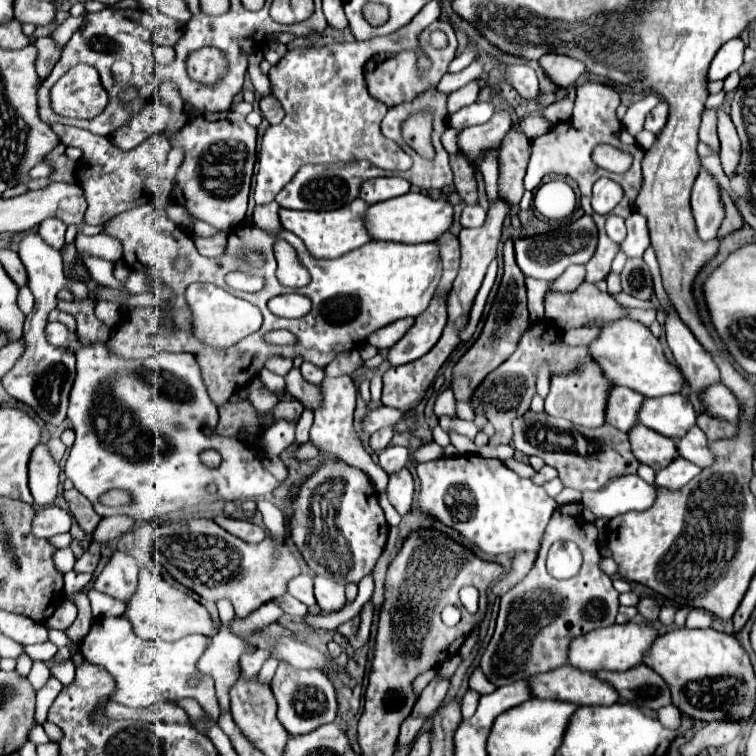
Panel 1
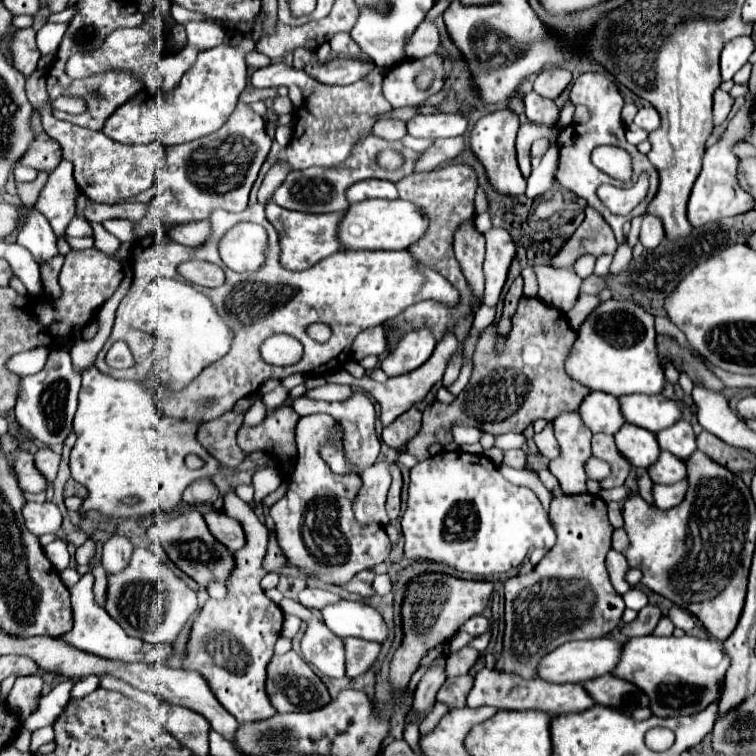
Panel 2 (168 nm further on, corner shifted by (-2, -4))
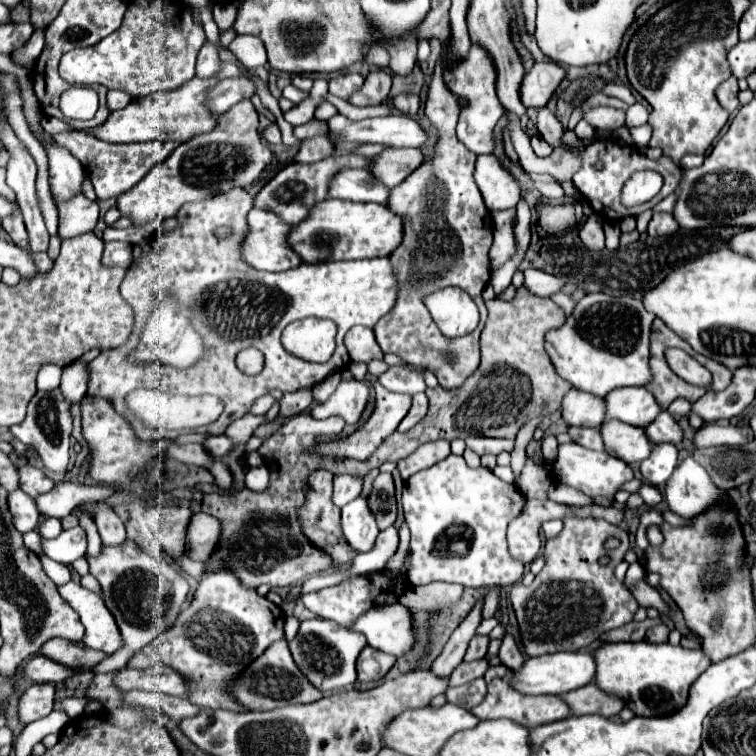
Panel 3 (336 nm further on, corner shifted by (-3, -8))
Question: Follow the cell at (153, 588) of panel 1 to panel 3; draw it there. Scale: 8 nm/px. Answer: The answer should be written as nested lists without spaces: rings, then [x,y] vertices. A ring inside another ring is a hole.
[[[126,538],[120,546],[102,546],[98,556],[86,554],[86,560],[90,564],[90,574],[104,590],[104,602],[114,614],[124,640],[124,646],[116,654],[104,658],[106,662],[100,662],[100,666],[96,666],[92,672],[118,672],[126,666],[130,656],[134,656],[140,648],[150,644],[152,638],[156,638],[160,632],[166,632],[174,624],[182,604],[188,598],[188,582],[168,562],[158,562],[142,552],[130,538]]]

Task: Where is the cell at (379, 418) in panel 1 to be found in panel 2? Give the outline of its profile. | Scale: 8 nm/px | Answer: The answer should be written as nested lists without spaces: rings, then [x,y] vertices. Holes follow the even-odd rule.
[[[355,392],[347,402],[317,402],[317,400],[311,400],[307,396],[299,396],[299,398],[293,398],[291,402],[293,410],[301,416],[307,416],[307,414],[315,414],[315,412],[325,412],[325,414],[331,414],[343,428],[345,428],[345,452],[349,456],[349,460],[353,464],[359,464],[361,470],[365,470],[367,466],[371,466],[377,456],[379,456],[379,438],[377,438],[377,410],[375,406],[369,402],[369,398],[361,392]]]

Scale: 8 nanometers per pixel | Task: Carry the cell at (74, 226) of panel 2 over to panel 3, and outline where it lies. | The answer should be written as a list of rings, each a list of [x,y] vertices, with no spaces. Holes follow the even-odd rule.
[[[76,194],[76,198],[70,198],[70,202],[60,202],[58,212],[60,238],[72,238],[90,232],[98,222],[98,202],[88,200],[84,194]]]

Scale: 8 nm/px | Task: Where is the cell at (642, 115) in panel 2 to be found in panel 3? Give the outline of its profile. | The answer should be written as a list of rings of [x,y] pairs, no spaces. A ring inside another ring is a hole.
[[[634,104],[626,110],[626,126],[632,128],[632,126],[642,126],[648,122],[648,110],[642,106],[642,104]]]

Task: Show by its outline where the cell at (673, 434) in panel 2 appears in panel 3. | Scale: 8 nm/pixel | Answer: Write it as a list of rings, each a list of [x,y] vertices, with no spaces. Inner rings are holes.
[[[668,412],[660,414],[660,418],[656,418],[656,422],[650,422],[648,430],[644,430],[644,432],[652,444],[662,444],[662,442],[678,444],[682,440],[682,428]]]

